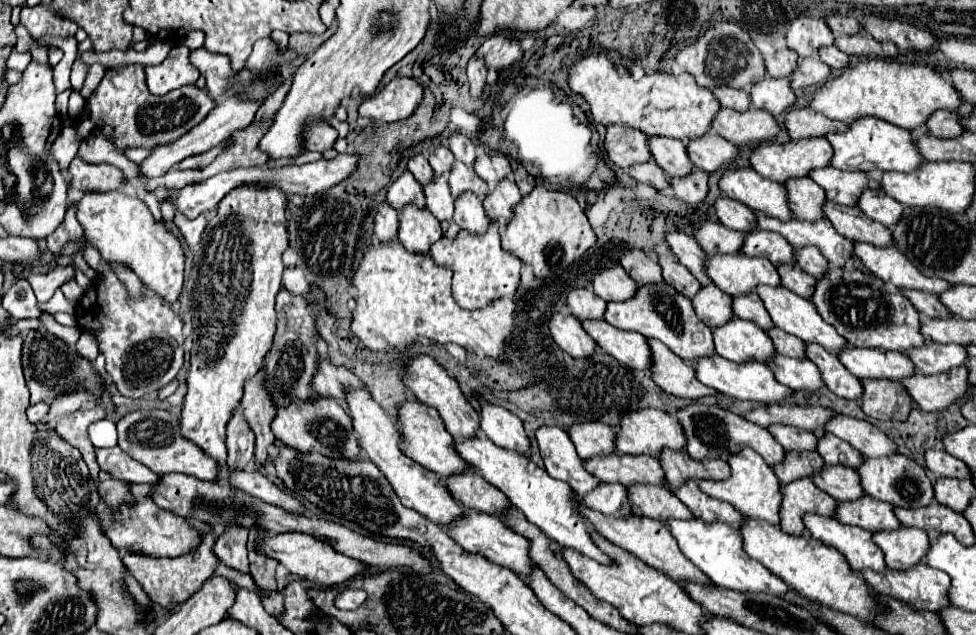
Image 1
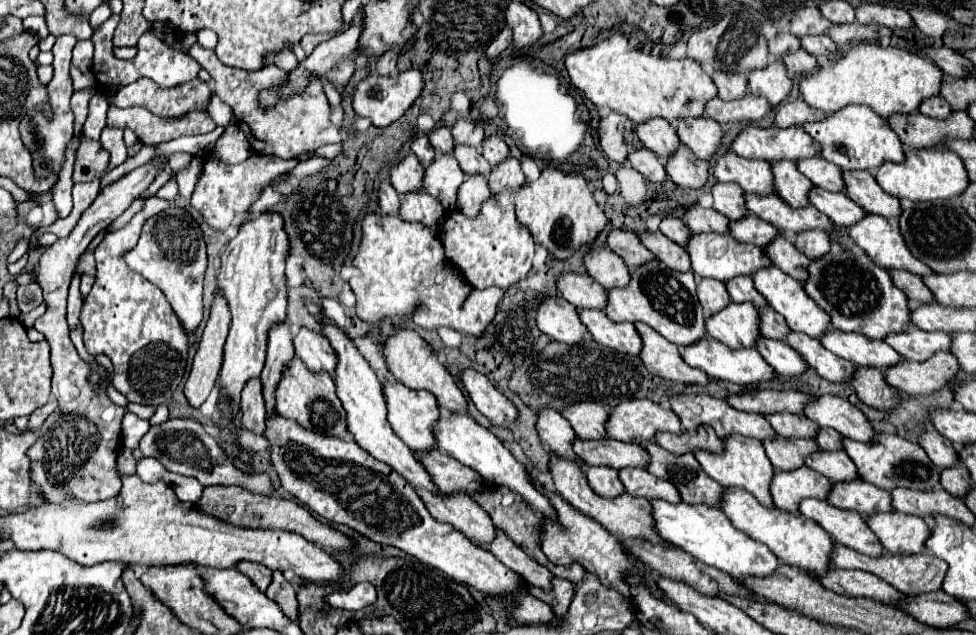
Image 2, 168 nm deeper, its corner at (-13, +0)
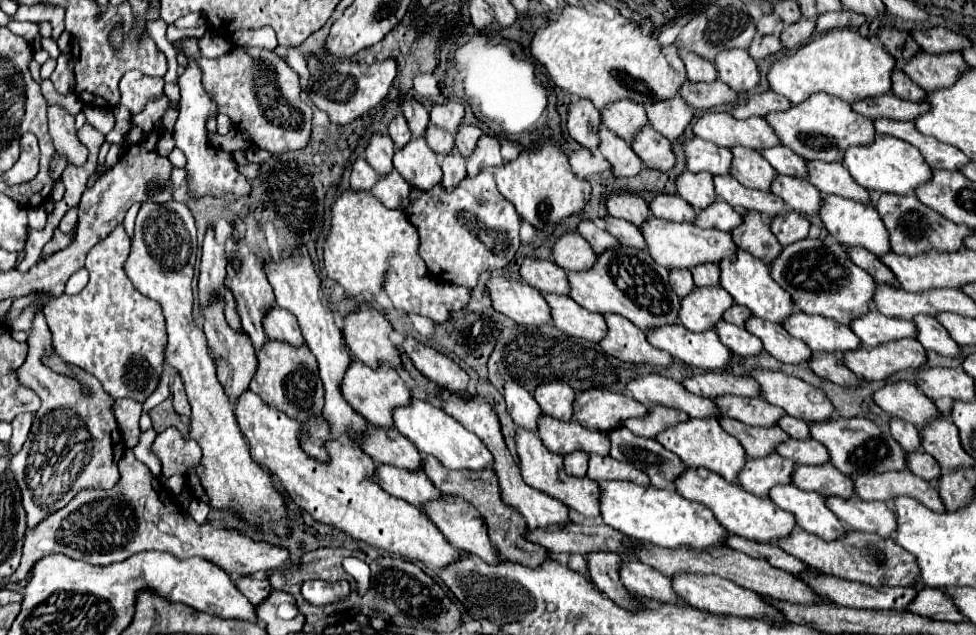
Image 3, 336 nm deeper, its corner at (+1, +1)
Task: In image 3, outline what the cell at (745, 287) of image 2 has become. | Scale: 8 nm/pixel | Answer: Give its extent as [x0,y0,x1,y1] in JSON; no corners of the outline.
[689,265,719,287]

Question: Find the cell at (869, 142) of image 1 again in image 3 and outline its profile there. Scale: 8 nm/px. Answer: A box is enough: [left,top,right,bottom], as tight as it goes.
[765,93,875,161]

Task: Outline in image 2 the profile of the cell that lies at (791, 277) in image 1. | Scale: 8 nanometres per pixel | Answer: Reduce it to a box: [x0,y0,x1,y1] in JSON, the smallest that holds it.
[765,234,811,284]

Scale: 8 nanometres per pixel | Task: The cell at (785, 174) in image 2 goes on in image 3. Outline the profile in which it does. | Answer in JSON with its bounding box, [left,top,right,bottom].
[731,147,777,191]

